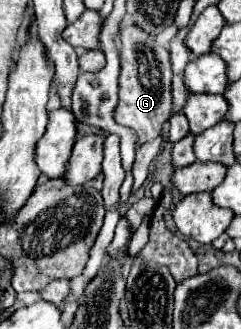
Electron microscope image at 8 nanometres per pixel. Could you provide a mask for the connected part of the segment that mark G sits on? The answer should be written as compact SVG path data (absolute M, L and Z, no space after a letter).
M127 25L121 29L121 77L119 77L119 103L115 109L115 121L119 125L129 127L137 135L135 147L153 141L161 133L161 125L169 119L173 111L171 103L171 61L169 51L161 49L155 37L141 33L135 25Z

